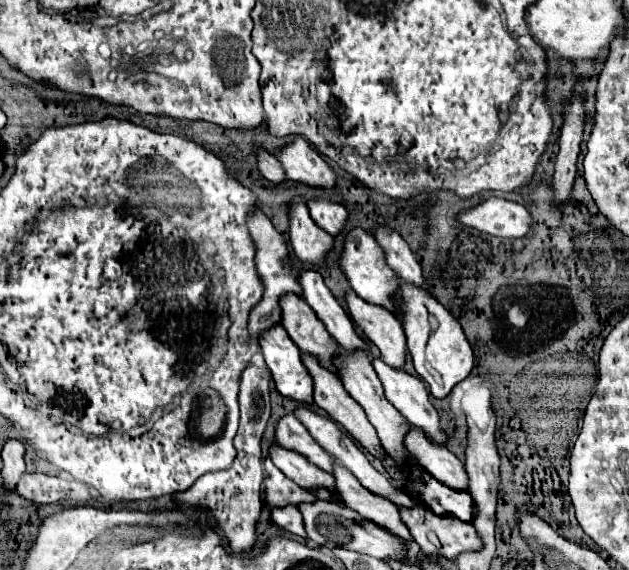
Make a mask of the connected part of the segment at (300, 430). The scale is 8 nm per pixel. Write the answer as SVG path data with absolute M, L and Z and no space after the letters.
M285 414L283 418L277 420L275 424L275 438L279 440L281 446L295 450L299 454L305 454L309 458L309 462L313 462L315 466L323 468L325 472L333 470L333 458L331 454L327 454L307 432L307 428L293 416L293 414Z

